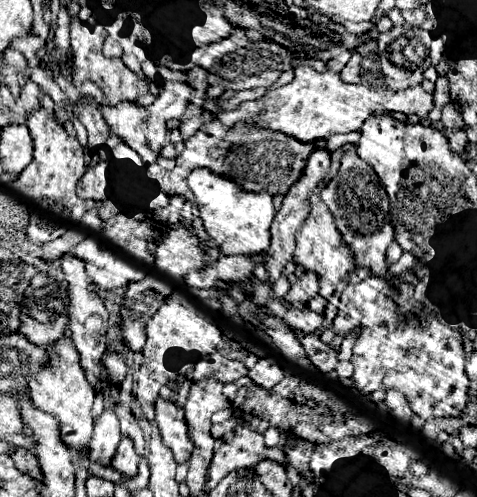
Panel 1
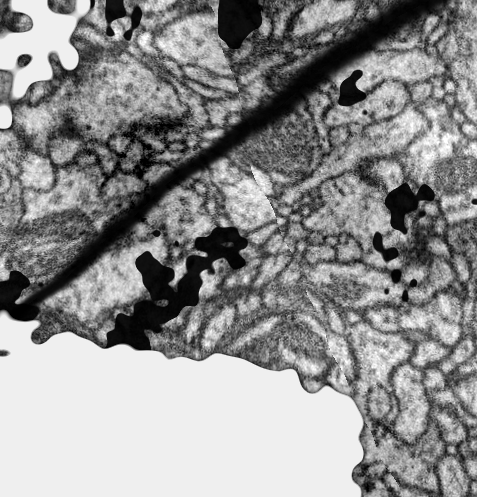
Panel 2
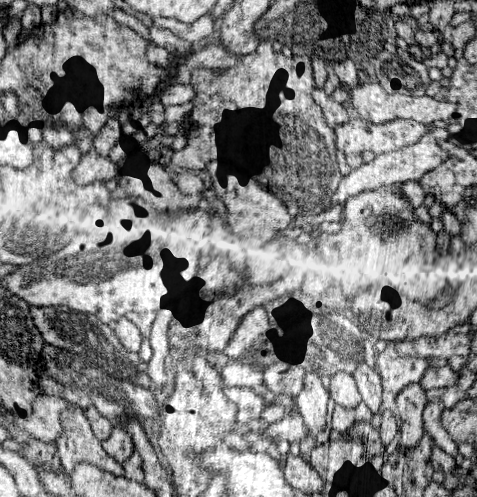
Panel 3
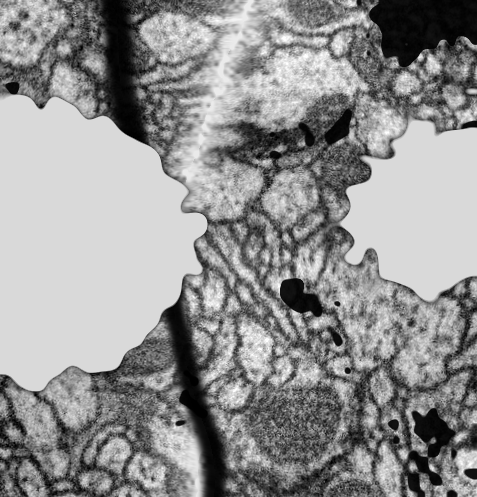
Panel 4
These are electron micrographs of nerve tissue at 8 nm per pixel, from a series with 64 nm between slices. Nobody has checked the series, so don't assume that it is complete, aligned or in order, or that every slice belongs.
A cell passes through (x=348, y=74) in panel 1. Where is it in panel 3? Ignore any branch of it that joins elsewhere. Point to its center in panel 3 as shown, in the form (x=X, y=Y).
(x=347, y=74)

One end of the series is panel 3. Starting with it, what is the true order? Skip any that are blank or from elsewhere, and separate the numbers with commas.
3, 2, 1, 4

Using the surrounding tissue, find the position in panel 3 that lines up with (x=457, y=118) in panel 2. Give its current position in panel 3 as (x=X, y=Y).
(x=467, y=150)

